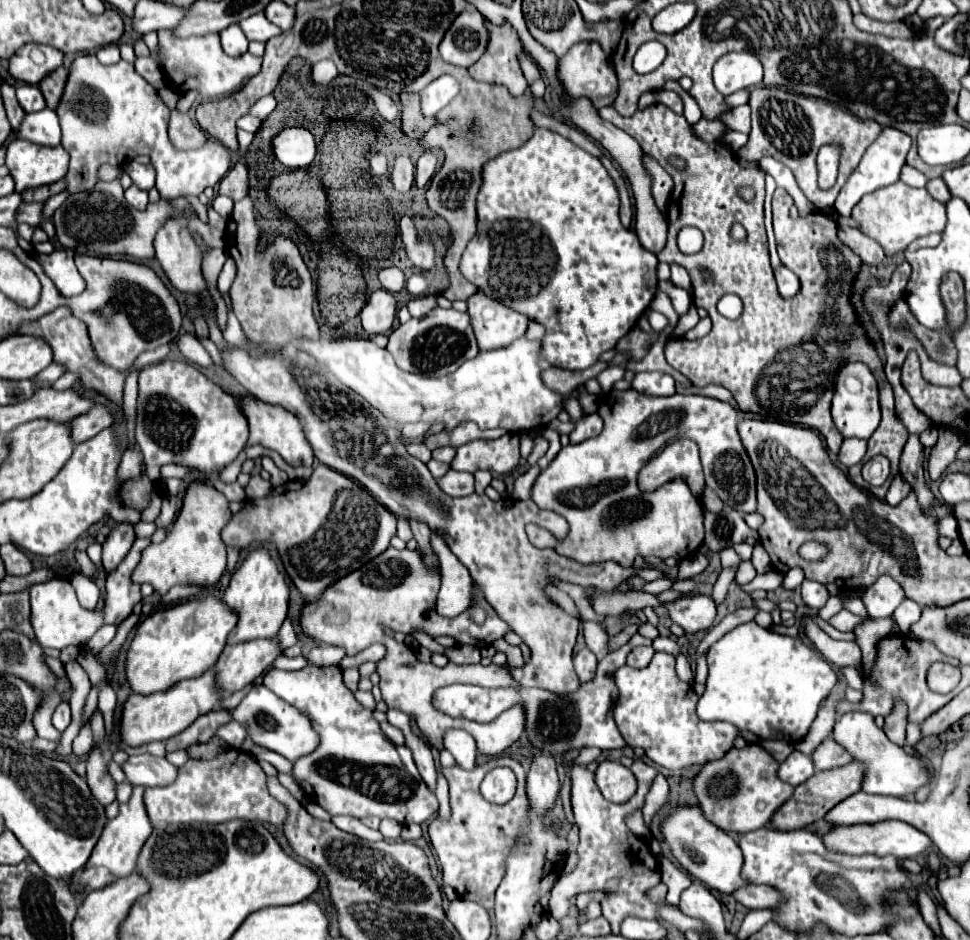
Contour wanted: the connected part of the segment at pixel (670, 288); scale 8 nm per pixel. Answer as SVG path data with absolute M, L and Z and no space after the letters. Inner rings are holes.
M660 281L658 289L664 291L664 293L668 293L668 297L672 299L672 305L674 305L674 309L676 309L678 315L684 315L688 311L690 297L688 297L688 293L682 287L676 287L672 281Z

